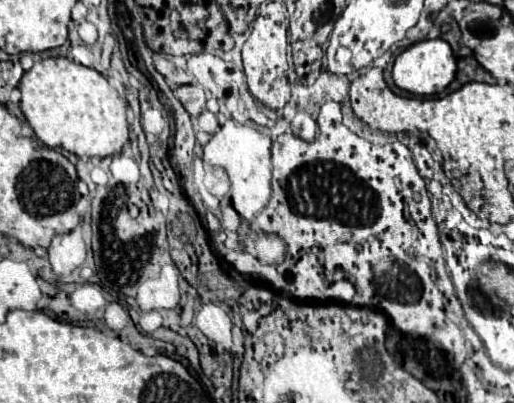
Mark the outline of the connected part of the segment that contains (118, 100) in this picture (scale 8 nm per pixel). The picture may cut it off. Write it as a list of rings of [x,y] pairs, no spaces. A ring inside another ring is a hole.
[[[69,58],[35,62],[19,80],[21,110],[35,136],[49,148],[65,148],[77,156],[113,156],[127,138],[127,100],[97,70]]]

